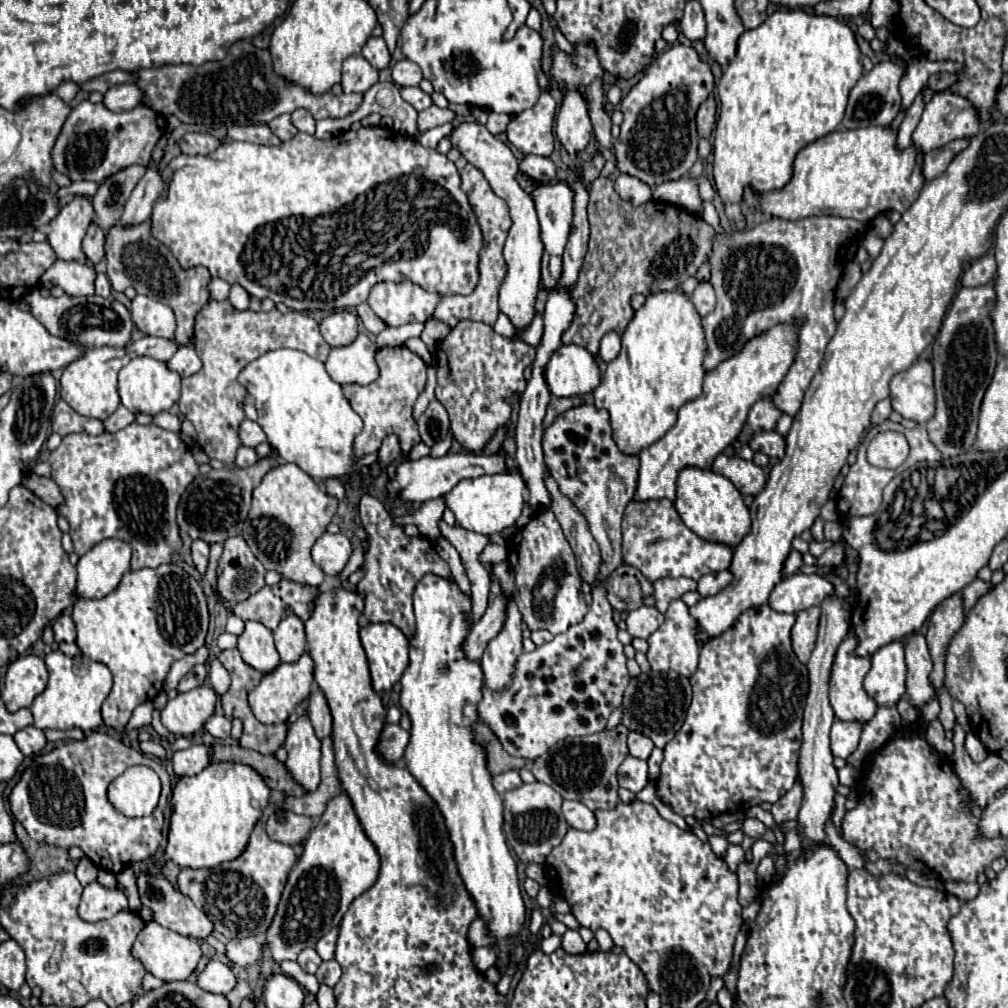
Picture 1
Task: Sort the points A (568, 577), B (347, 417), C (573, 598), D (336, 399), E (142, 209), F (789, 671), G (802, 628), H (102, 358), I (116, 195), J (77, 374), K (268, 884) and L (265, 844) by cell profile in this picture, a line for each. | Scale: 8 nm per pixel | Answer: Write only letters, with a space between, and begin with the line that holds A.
A C
B D
E
F
G
H J
I
K L

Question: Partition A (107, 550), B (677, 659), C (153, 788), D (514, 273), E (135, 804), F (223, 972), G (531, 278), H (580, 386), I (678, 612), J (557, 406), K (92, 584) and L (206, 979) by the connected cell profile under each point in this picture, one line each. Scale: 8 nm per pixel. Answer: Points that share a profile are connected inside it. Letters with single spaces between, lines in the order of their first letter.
A K
B I
C E
D G
F L
H
J

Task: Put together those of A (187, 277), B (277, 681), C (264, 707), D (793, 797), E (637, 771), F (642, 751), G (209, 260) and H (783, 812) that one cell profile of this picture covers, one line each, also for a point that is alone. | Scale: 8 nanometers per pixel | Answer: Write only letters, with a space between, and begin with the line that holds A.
A
B C
D H
E
F
G

